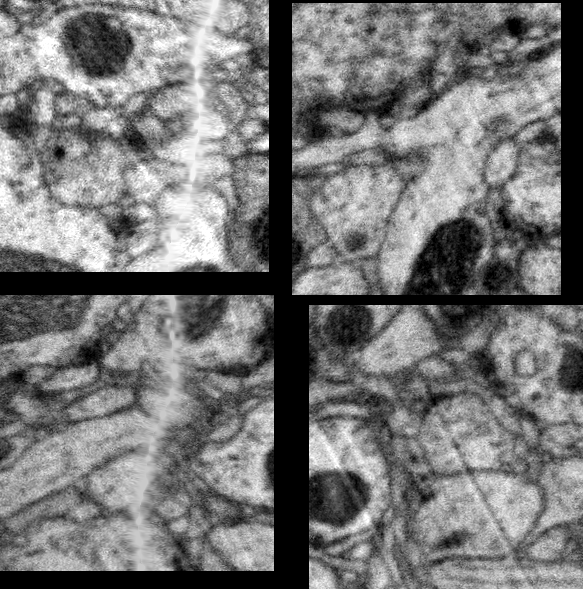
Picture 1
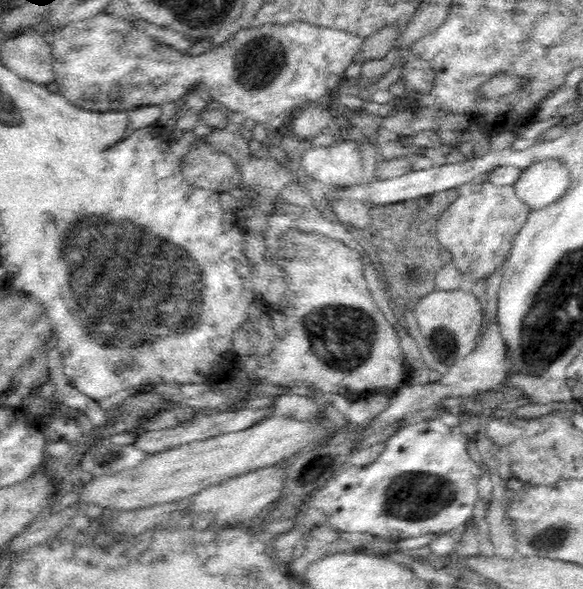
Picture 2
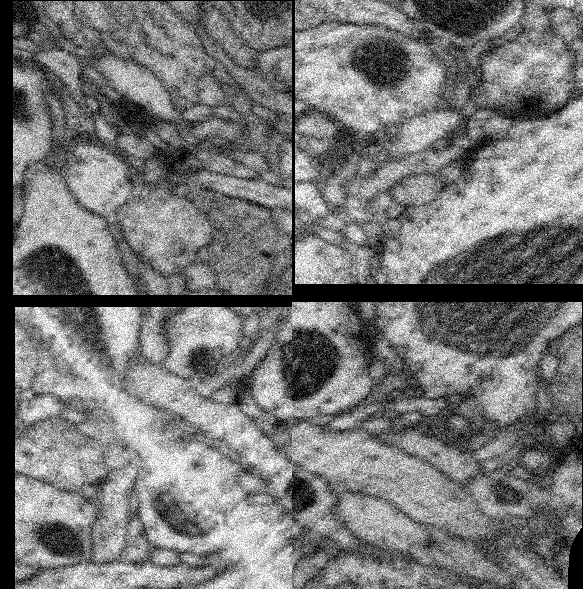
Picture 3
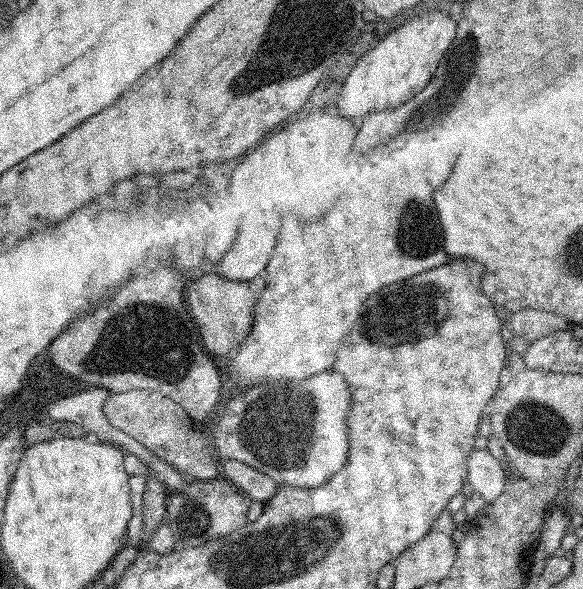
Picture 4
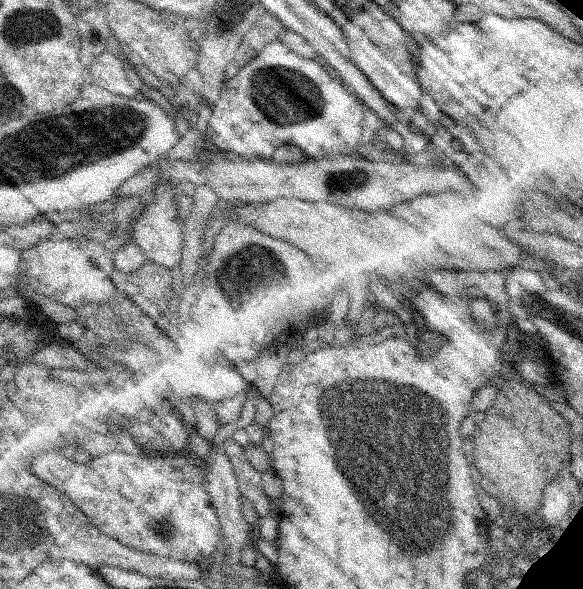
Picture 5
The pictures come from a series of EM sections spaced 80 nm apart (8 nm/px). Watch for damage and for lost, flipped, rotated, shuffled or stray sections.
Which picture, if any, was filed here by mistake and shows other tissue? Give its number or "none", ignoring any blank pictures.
4

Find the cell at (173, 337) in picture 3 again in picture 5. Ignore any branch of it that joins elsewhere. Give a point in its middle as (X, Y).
(156, 229)

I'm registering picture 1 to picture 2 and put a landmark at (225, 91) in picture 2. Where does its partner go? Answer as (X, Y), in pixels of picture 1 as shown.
(66, 75)

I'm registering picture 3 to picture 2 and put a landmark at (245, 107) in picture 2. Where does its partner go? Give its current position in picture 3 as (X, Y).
(391, 112)

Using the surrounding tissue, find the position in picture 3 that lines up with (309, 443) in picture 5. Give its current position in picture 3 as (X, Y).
(449, 238)

